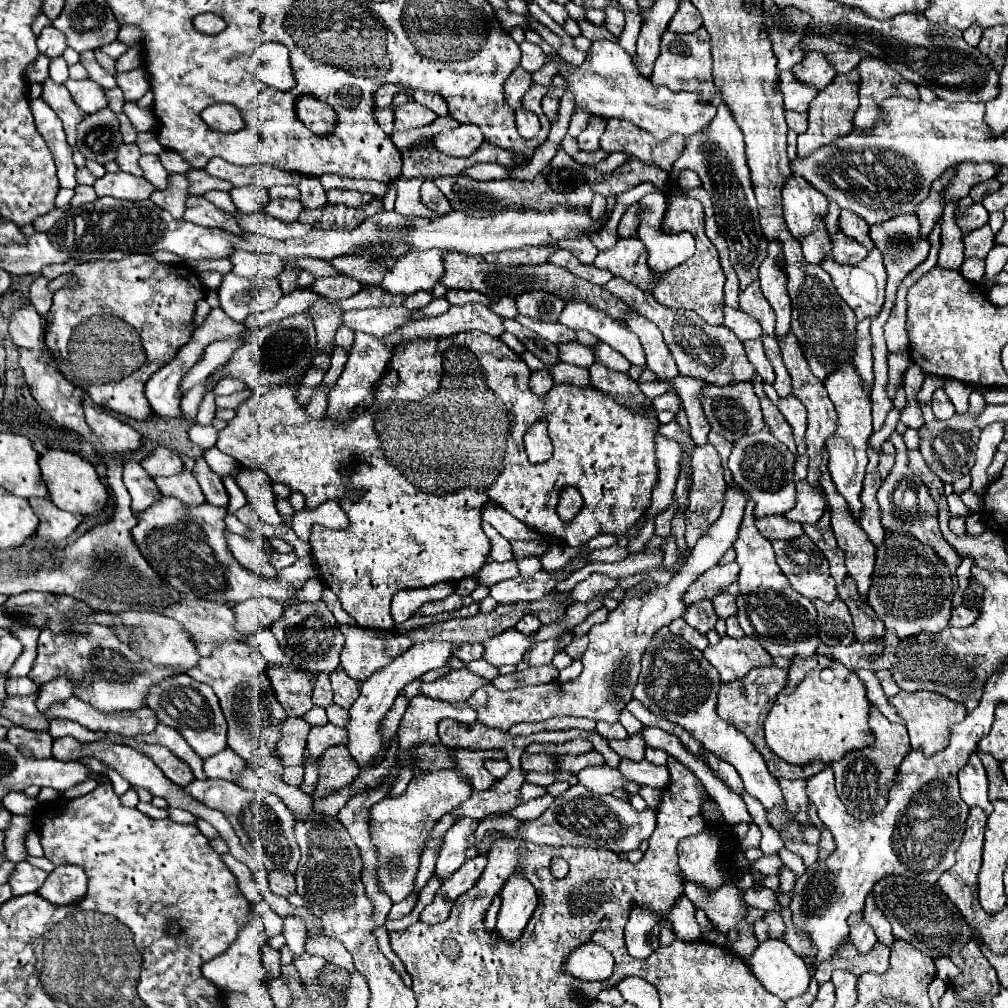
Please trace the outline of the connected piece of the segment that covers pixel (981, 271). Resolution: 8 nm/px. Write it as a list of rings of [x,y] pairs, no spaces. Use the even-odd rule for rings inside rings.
[[[965,258],[963,266],[961,266],[961,274],[969,282],[981,282],[985,276],[985,262],[977,260],[977,258]]]

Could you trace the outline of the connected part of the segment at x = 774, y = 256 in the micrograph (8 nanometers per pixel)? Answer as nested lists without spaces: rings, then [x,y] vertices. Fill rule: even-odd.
[[[775,240],[769,242],[767,258],[759,268],[759,284],[777,316],[775,334],[785,336],[791,322],[791,298],[787,292],[787,274],[783,272],[783,264],[779,264],[779,244],[775,244]]]

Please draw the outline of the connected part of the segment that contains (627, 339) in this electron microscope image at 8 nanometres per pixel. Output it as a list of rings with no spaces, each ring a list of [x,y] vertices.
[[[569,300],[559,316],[559,322],[571,330],[589,330],[601,342],[621,352],[631,364],[645,366],[645,352],[643,352],[639,338],[621,322],[613,320],[605,312],[595,310],[587,302]]]

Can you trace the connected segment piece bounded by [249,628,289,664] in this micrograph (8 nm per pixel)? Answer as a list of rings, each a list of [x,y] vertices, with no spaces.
[[[261,628],[257,634],[253,634],[249,638],[249,644],[255,650],[259,650],[269,664],[289,664],[287,656],[279,648],[279,642],[275,640],[275,636],[273,636],[273,632],[269,628]]]

